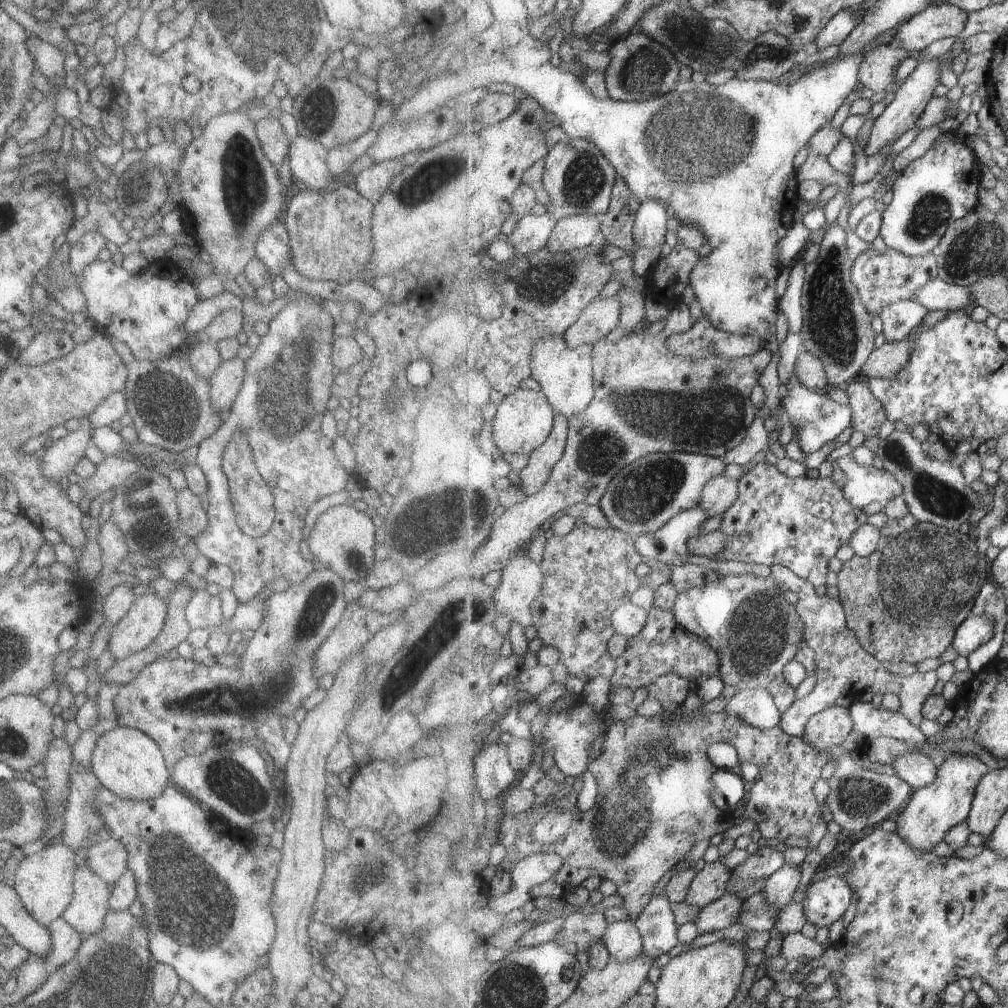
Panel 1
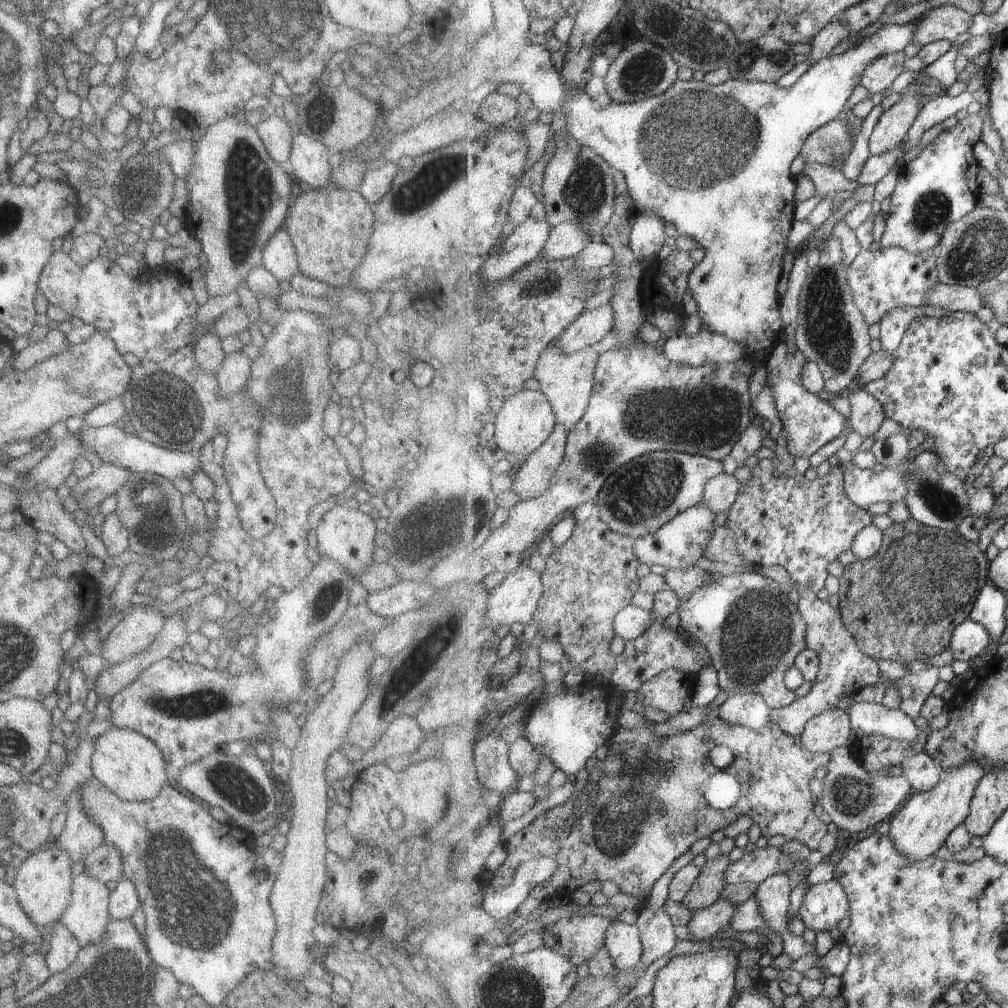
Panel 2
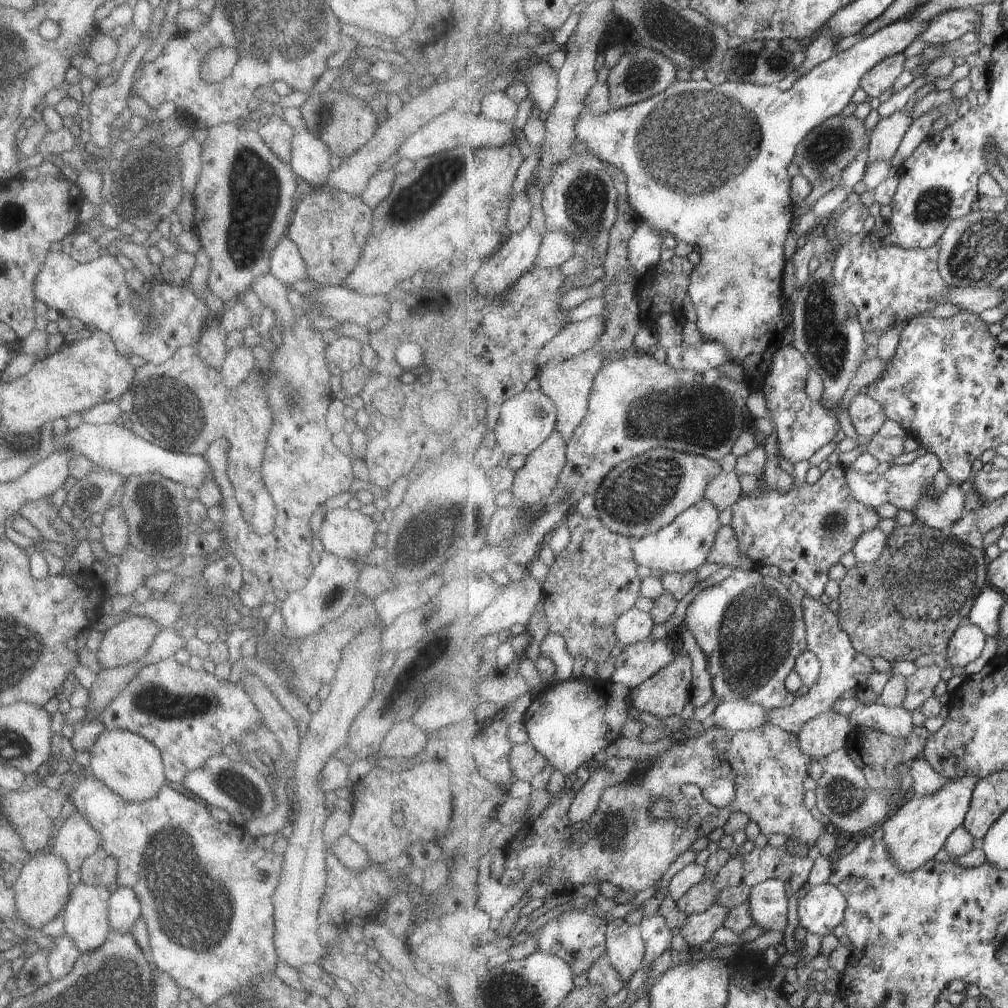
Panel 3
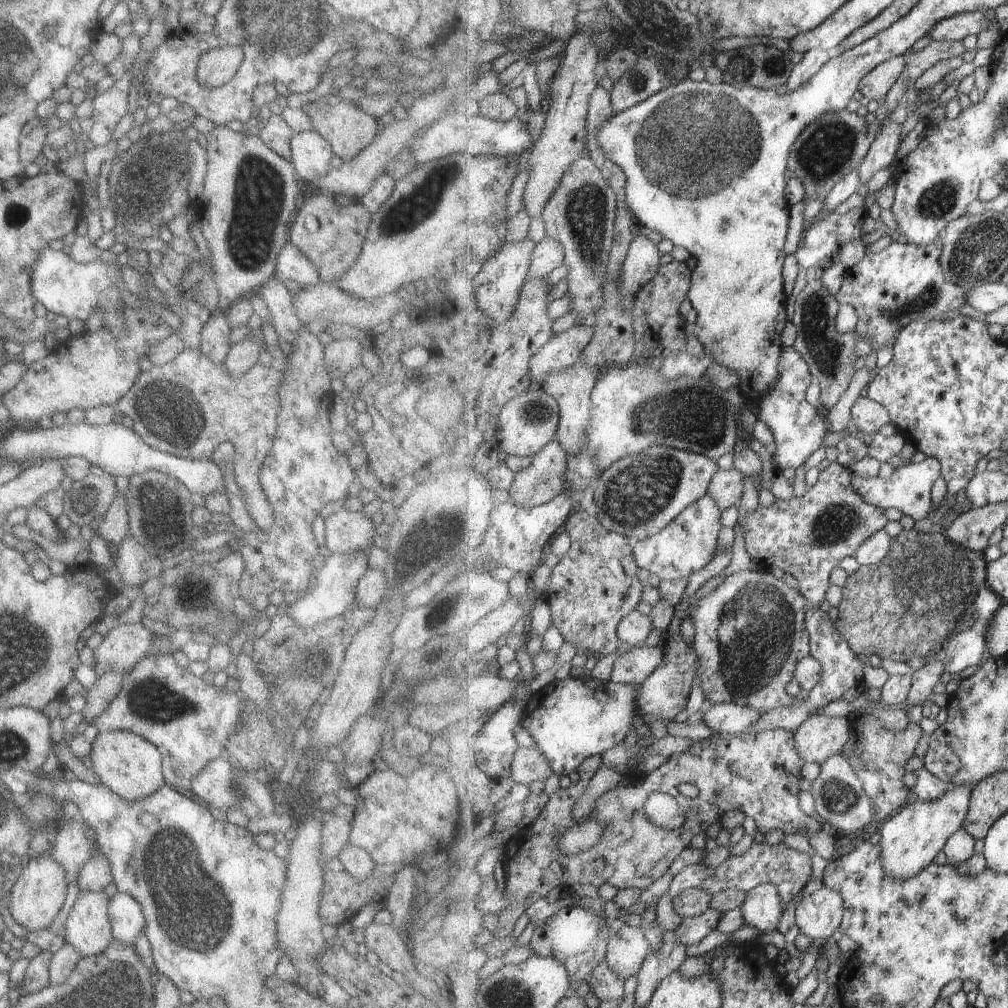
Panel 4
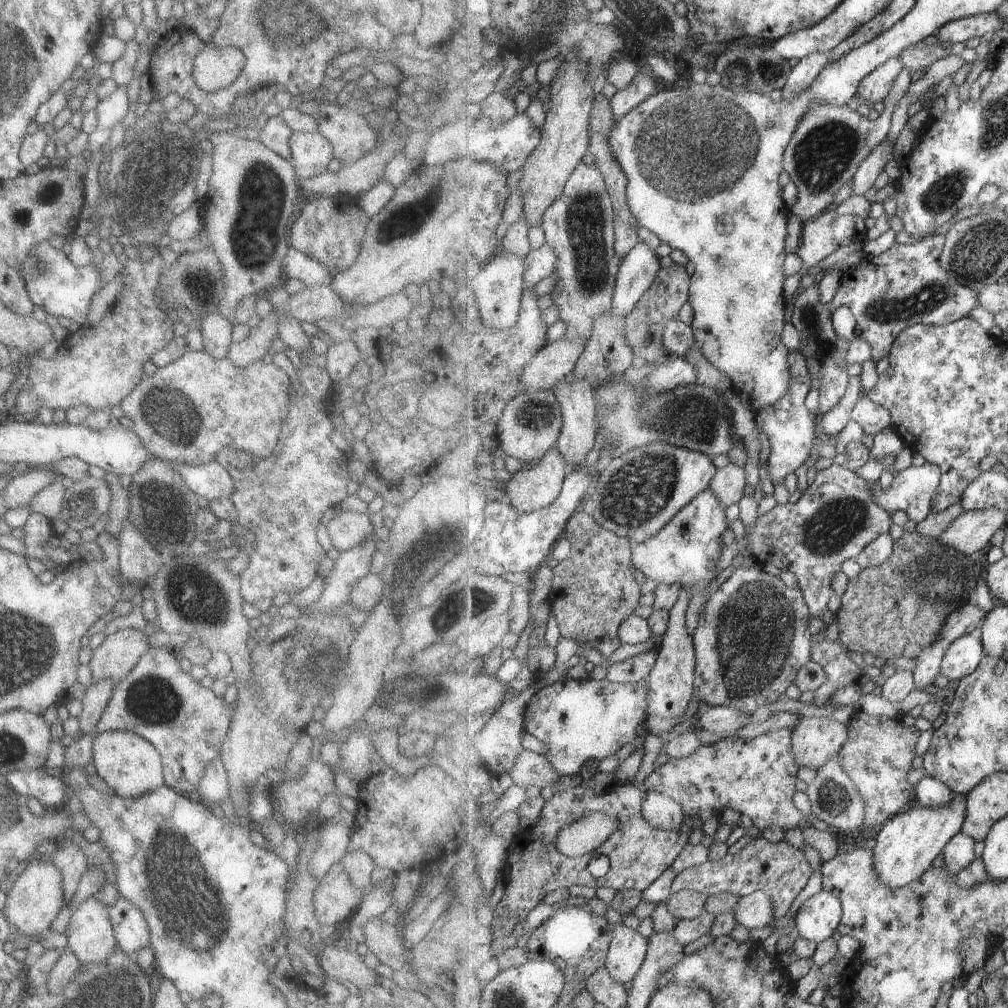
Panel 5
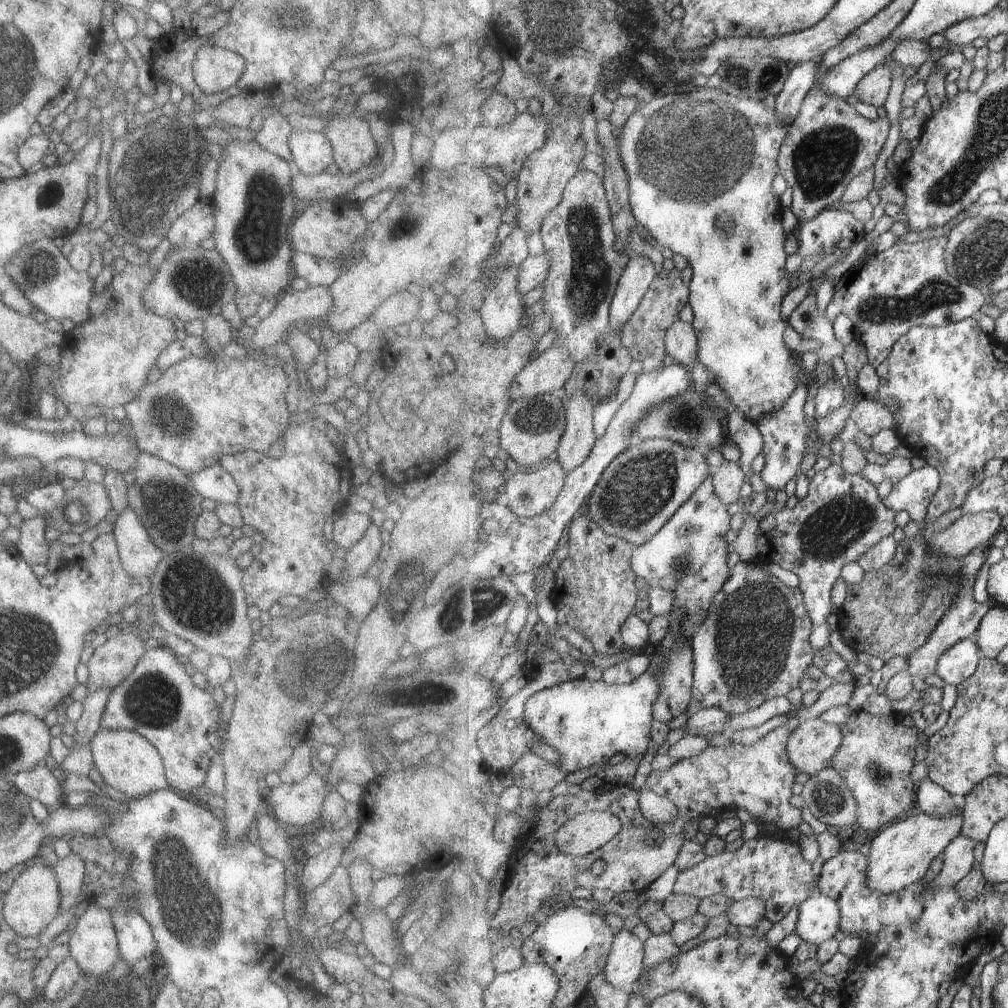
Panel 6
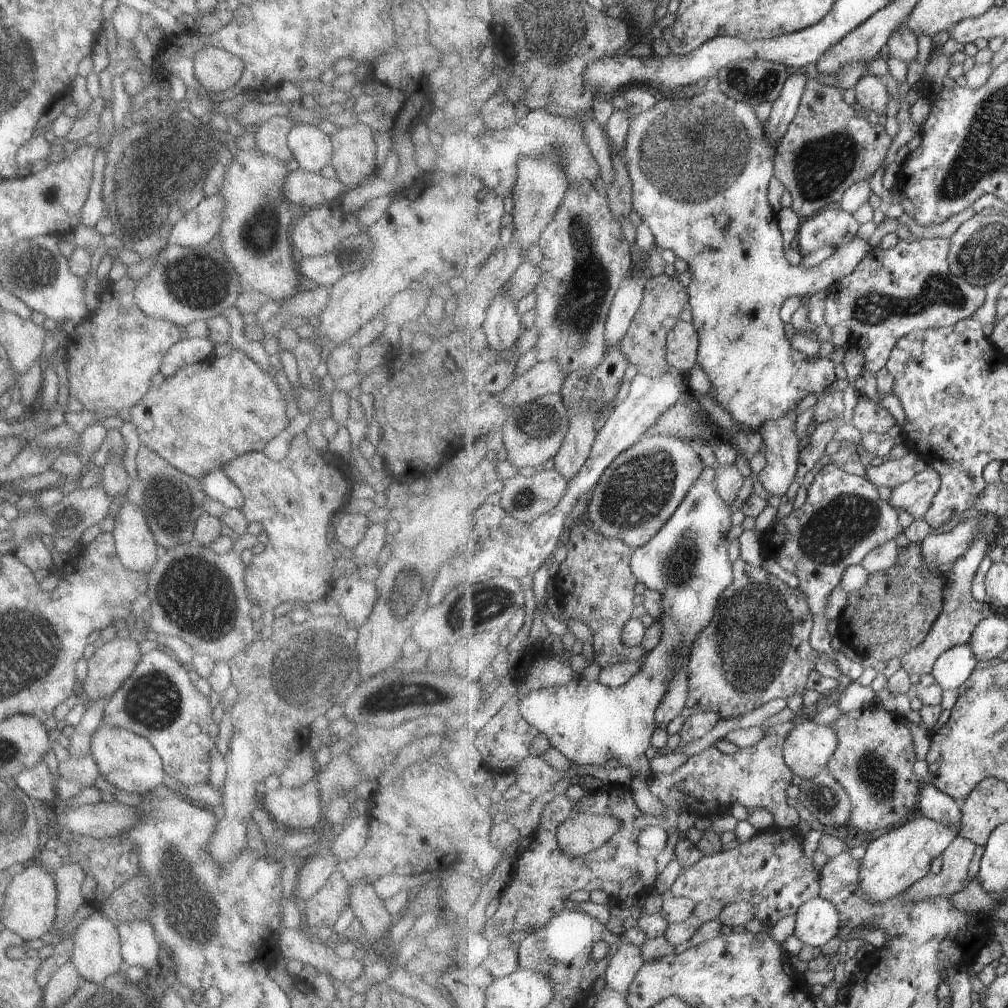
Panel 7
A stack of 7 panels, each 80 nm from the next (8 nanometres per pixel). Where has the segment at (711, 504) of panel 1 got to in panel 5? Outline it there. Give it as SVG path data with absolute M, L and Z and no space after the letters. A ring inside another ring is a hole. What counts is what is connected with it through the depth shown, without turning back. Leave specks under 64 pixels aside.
M730 461L728 465L721 467L711 481L710 488L717 495L724 507L739 502L744 496L745 486L748 483L748 475L744 467Z

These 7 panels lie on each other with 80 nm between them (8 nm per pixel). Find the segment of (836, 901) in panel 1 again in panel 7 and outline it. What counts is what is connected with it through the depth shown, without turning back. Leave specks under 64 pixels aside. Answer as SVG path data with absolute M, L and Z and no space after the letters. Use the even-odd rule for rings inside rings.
M819 896L808 900L796 914L796 936L804 945L825 946L837 937L842 924L840 910L828 899Z

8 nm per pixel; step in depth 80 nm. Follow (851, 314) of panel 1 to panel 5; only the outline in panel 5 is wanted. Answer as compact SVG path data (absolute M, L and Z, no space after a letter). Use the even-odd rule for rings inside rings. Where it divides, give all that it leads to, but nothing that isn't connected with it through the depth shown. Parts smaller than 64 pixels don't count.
M818 285L809 287L795 300L791 321L801 334L800 351L806 356L811 373L815 374L820 381L819 415L824 415L833 410L846 396L851 377L841 364L847 363L851 341L837 336L831 315L834 311L830 310L830 303L821 304L821 292L817 287Z

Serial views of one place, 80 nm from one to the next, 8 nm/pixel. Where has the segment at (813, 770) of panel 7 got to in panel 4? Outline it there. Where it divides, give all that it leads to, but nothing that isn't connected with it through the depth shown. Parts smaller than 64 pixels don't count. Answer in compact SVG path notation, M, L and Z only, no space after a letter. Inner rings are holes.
M815 714L811 715L794 735L796 749L804 761L822 765L845 748L851 736L851 726L847 717Z

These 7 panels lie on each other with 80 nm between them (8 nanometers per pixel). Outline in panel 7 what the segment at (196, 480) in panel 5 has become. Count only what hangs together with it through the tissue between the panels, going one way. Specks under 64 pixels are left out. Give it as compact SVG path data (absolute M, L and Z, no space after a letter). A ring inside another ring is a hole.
M221 468L210 470L198 479L199 489L206 497L217 500L227 509L239 509L243 502L240 490L224 475Z

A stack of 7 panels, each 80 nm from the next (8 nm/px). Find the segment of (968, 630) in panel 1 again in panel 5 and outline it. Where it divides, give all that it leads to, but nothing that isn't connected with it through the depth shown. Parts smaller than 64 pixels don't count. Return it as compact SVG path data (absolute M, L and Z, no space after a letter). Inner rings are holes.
M978 634L962 636L947 650L940 673L948 680L960 681L979 668L984 656L984 644Z

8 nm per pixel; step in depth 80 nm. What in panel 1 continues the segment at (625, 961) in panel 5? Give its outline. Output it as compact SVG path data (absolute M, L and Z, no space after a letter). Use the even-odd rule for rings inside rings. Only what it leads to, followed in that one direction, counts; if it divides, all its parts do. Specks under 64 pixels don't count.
M631 918L609 923L602 940L615 961L631 961L644 952L642 934Z

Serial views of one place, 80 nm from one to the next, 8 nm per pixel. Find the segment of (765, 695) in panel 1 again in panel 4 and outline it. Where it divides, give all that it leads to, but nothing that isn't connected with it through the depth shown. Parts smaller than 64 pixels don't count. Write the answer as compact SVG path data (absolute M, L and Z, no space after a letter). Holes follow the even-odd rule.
M733 703L709 704L701 721L715 733L745 733L760 718L762 712Z

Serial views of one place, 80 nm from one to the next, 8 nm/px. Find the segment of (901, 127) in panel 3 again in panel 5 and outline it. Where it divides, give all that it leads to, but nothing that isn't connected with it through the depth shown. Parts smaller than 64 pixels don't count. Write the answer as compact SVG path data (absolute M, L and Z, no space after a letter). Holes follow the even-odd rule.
M887 140L880 144L863 162L852 180L852 195L862 195L876 186L876 180L881 176L885 164L892 158L894 144Z

